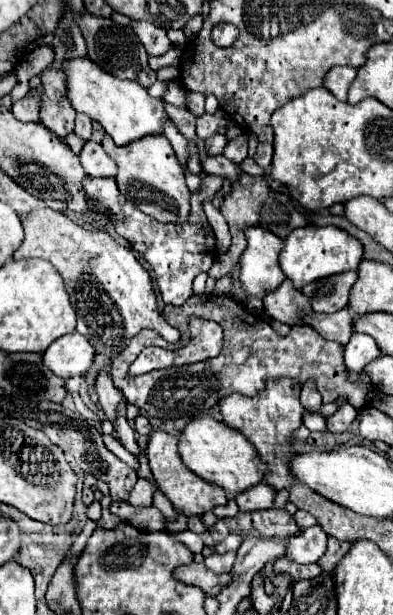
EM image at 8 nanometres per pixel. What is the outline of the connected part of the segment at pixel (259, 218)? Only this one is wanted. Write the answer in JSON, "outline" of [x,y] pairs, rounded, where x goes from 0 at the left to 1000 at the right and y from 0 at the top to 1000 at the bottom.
{"outline":[[[613,283],[608,293],[598,299],[588,299],[588,312],[567,322],[562,328],[562,348],[567,354],[578,358],[583,364],[583,374],[588,374],[588,384],[593,384],[593,393],[588,393],[588,403],[578,413],[557,416],[547,423],[547,429],[537,433],[537,439],[527,442],[537,452],[557,455],[562,449],[573,446],[588,446],[593,433],[603,429],[603,423],[613,420],[623,400],[628,400],[628,390],[623,390],[623,371],[628,367],[664,367],[695,380],[705,380],[710,387],[730,387],[740,374],[751,371],[766,371],[766,367],[781,367],[781,358],[771,354],[771,348],[761,348],[746,335],[746,325],[735,315],[725,312],[710,312],[710,309],[695,309],[684,302],[684,296],[669,289],[669,286],[634,286],[634,283]]]}

